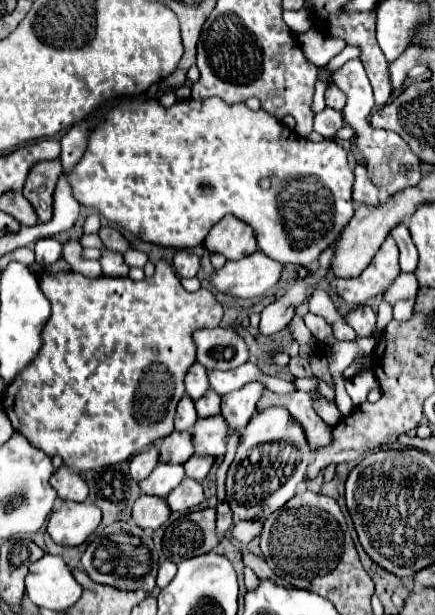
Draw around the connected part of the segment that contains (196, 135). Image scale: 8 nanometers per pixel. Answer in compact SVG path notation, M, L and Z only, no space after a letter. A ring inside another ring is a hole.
M156 97L152 99L122 99L120 103L116 103L108 115L104 115L102 121L98 121L94 125L94 129L88 135L88 145L86 151L80 159L80 163L76 163L68 173L66 179L72 187L72 195L74 199L84 205L90 207L98 213L102 213L110 223L120 225L122 229L130 231L134 237L146 241L146 243L154 243L160 247L174 247L174 249L190 249L196 247L200 243L204 243L208 231L228 213L238 217L240 221L248 223L254 229L256 241L258 241L258 249L276 259L278 263L286 265L286 263L294 263L294 265L310 265L312 261L316 261L320 257L320 253L338 237L338 233L346 227L346 223L352 219L354 209L352 209L352 183L354 183L354 173L348 165L346 159L346 151L336 143L336 141L318 141L312 143L304 137L298 137L292 129L288 129L284 123L280 123L276 117L272 117L270 113L266 113L264 109L258 111L250 111L244 103L234 103L228 105L224 103L220 97L208 97L204 101L196 101L196 99L188 99L188 101L176 101L172 107L164 107ZM268 179L270 187L262 189L260 181Z

